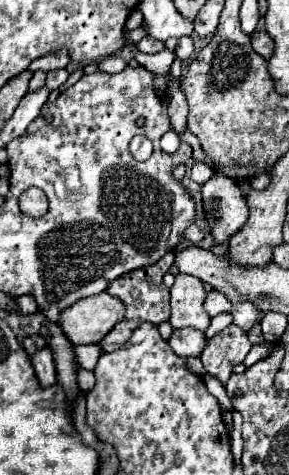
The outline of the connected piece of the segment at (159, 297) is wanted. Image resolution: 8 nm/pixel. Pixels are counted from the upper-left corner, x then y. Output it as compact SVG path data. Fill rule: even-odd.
M174 253L162 257L162 261L158 261L158 263L152 265L152 267L142 267L142 269L138 269L138 271L132 271L132 273L128 273L128 275L122 275L122 277L118 277L116 281L110 283L108 293L124 303L126 313L124 313L124 319L100 341L102 353L110 353L110 351L114 351L114 349L120 349L120 347L126 343L126 339L130 337L130 333L132 333L140 323L150 321L150 323L160 325L160 323L164 323L164 321L170 319L170 289L162 283L162 277L168 273L168 269L170 269L172 263L174 263Z

